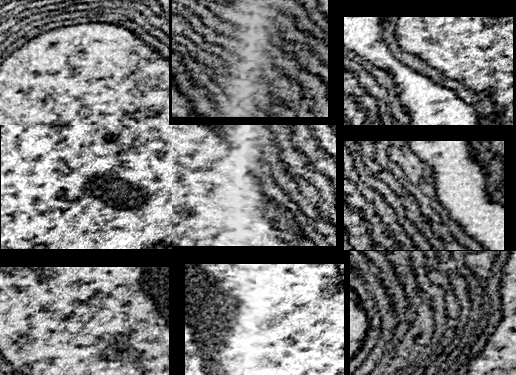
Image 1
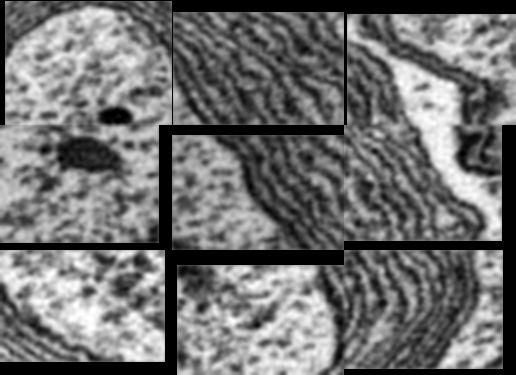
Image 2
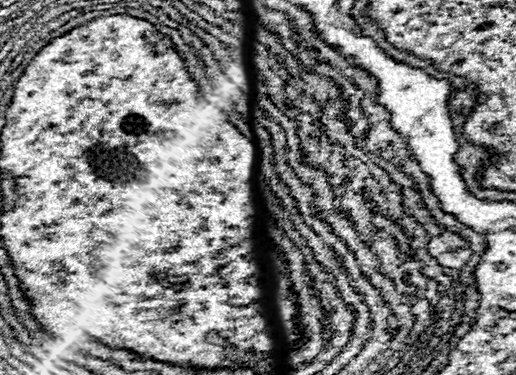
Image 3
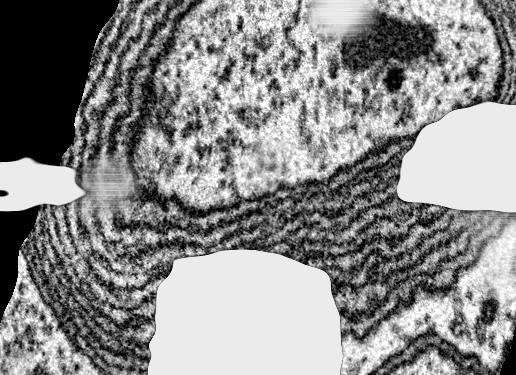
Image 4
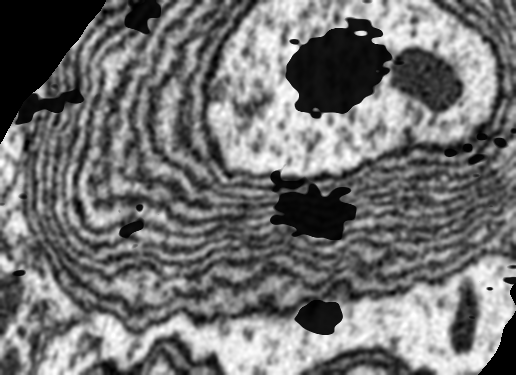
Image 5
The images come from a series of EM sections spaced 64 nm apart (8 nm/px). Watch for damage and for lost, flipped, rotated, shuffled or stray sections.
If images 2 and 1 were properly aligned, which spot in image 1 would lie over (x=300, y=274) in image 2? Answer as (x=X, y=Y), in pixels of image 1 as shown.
(x=307, y=285)

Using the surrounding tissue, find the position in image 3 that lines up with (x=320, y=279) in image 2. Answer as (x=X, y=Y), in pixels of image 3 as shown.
(x=300, y=269)

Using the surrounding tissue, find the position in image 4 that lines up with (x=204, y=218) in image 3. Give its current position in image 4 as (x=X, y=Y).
(x=279, y=111)

